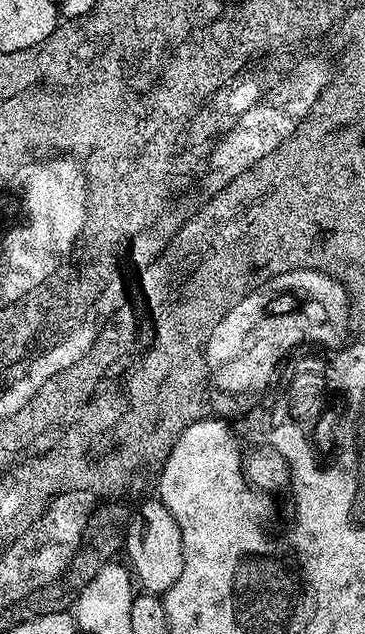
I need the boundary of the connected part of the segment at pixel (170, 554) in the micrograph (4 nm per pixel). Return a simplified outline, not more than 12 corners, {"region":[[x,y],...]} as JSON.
{"region":[[143,500],[124,553],[145,592],[184,571],[182,536],[163,501]]}

